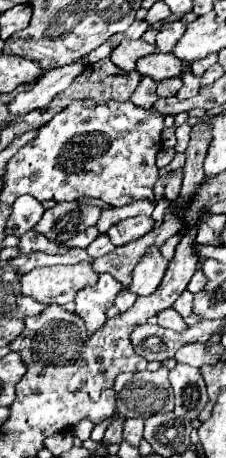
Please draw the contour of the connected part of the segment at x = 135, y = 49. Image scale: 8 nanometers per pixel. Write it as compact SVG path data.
M138 38L138 40L122 40L116 48L114 48L114 52L110 54L110 60L118 66L118 68L122 68L122 70L134 70L134 66L136 66L136 60L138 58L142 58L142 56L148 56L148 54L152 54L156 48L152 46L152 44L148 44L148 42L144 42L142 38Z

